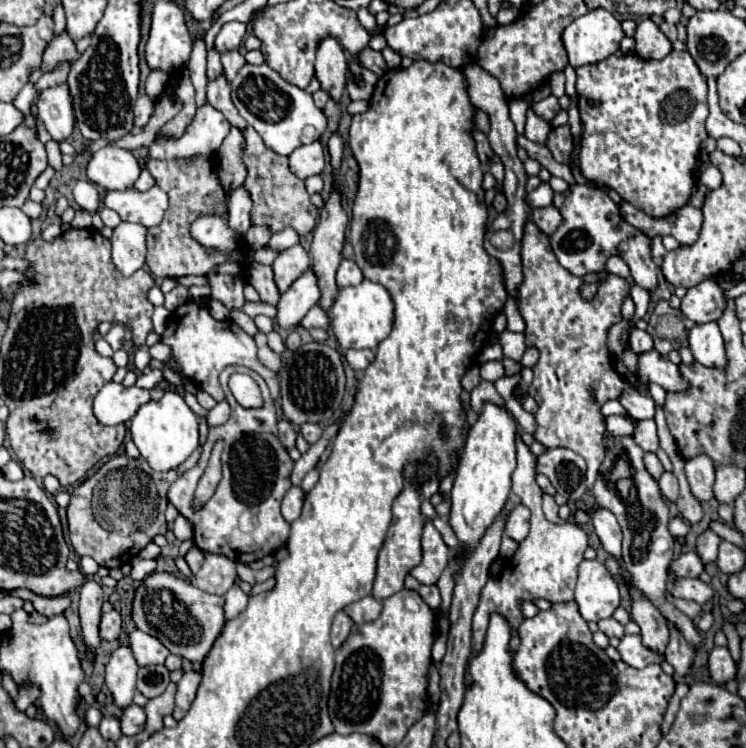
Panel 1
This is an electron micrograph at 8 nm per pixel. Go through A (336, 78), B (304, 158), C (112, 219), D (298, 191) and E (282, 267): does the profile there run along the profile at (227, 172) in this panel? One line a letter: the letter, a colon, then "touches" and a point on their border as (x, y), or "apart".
A: apart
B: apart
C: apart
D: touches (241, 152)
E: apart

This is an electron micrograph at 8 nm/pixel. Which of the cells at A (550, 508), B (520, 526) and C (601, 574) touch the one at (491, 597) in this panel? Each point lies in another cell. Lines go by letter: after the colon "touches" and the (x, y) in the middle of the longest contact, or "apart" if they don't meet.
A: touches (545, 515)
B: touches (528, 521)
C: touches (576, 578)

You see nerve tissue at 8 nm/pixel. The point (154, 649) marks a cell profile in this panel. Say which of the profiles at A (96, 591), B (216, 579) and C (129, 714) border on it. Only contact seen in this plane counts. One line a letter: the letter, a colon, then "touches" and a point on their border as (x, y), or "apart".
A: apart
B: apart
C: apart

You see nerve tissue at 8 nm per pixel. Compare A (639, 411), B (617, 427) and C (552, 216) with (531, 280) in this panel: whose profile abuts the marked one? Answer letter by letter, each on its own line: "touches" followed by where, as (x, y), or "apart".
A: touches (623, 392)
B: touches (606, 426)
C: touches (538, 227)

